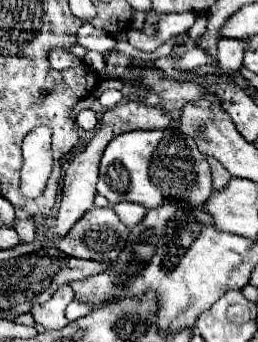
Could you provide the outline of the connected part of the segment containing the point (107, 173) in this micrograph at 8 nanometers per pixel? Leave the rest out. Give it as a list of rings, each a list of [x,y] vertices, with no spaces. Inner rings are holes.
[[[134,130],[116,136],[104,150],[100,162],[100,178],[98,178],[98,194],[106,196],[110,204],[128,200],[140,202],[144,208],[158,208],[164,202],[176,202],[180,206],[200,206],[210,198],[212,192],[212,176],[206,156],[196,148],[196,144],[184,136],[180,130]]]

